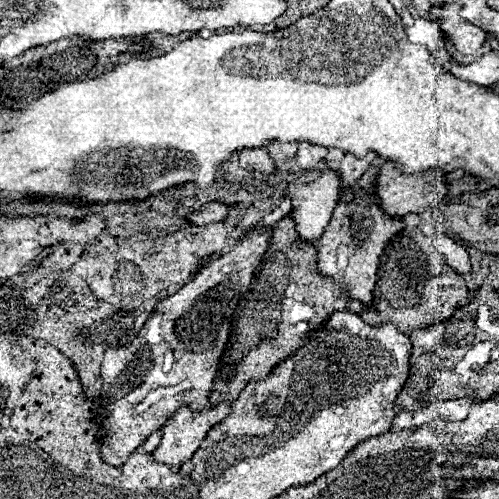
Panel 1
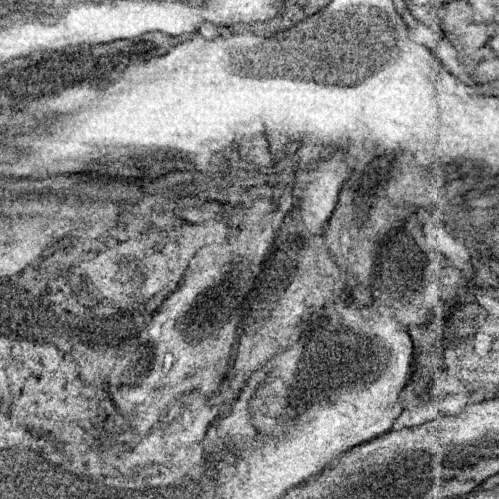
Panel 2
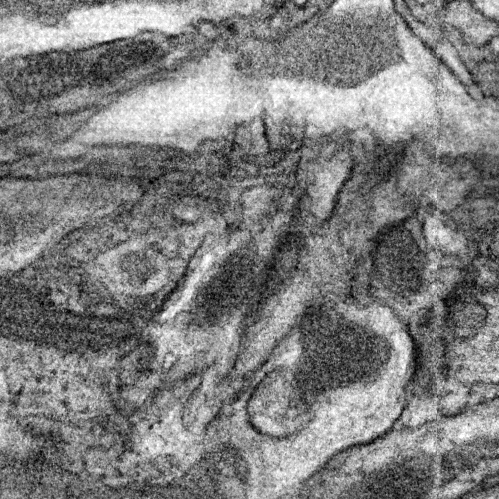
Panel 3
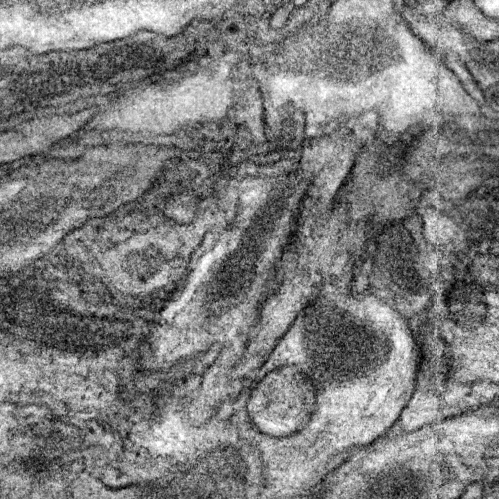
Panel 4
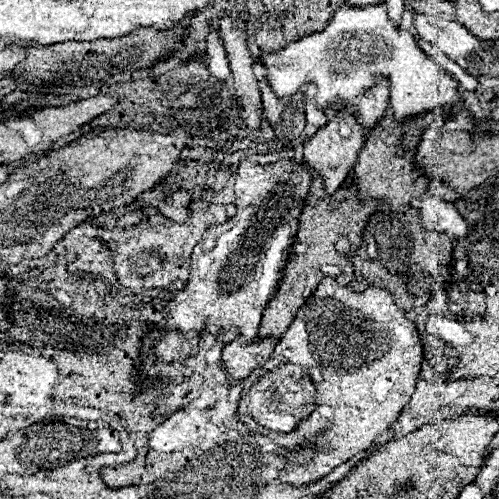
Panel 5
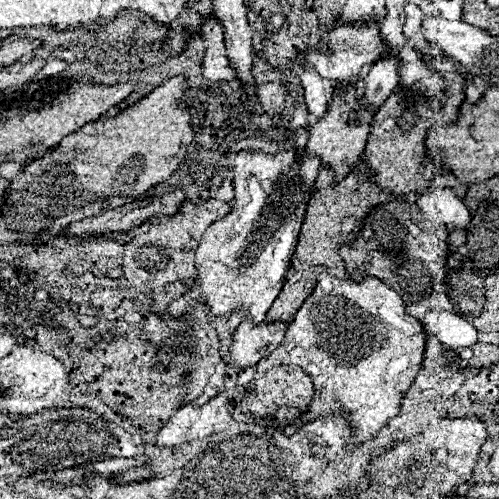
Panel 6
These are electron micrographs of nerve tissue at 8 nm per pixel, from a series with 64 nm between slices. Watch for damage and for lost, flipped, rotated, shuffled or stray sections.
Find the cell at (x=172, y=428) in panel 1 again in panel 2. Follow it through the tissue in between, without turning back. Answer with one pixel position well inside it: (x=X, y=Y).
(x=197, y=413)

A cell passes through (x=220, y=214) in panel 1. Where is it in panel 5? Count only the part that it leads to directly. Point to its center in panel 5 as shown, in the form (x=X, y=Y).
(x=176, y=207)

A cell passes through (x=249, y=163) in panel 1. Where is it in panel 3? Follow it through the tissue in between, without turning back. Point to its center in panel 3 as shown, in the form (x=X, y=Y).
(x=251, y=136)

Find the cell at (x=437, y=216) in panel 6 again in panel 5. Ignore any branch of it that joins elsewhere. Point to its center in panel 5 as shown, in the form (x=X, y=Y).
(x=438, y=214)

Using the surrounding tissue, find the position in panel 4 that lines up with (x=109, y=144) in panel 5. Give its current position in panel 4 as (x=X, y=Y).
(x=109, y=144)

